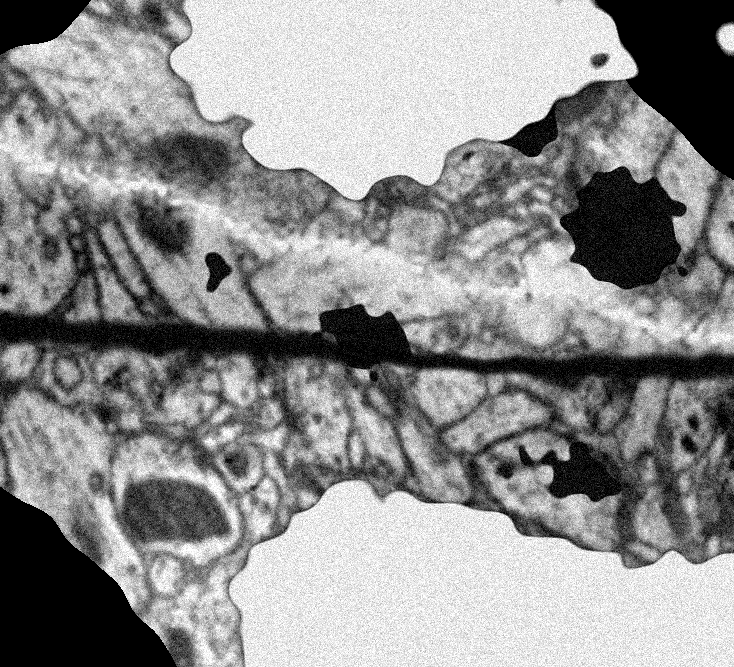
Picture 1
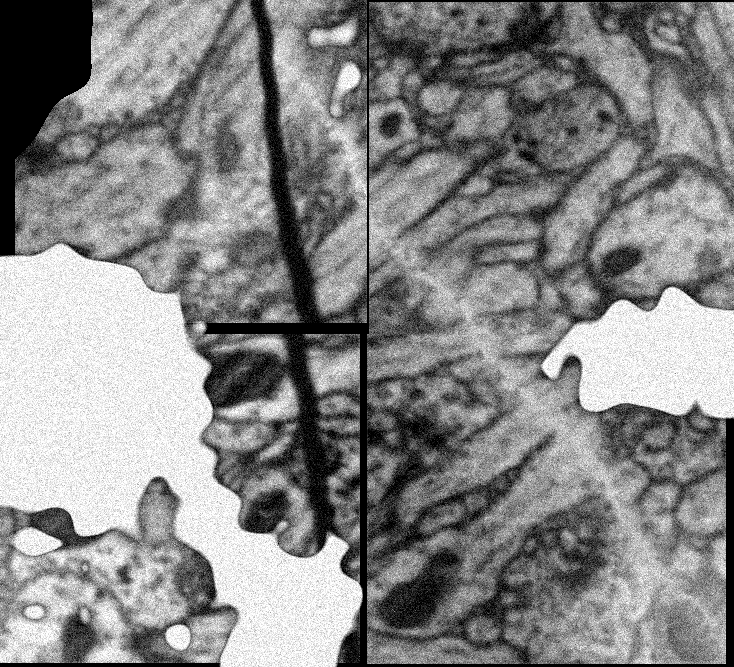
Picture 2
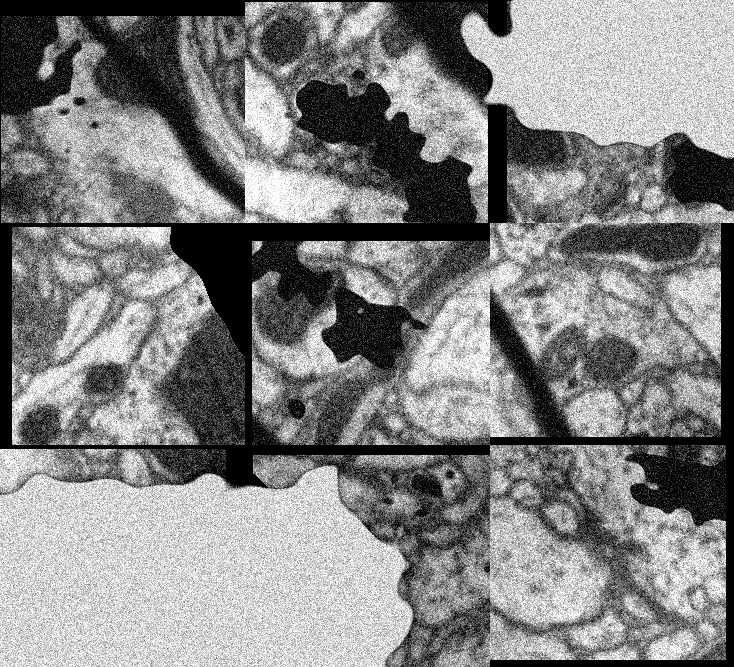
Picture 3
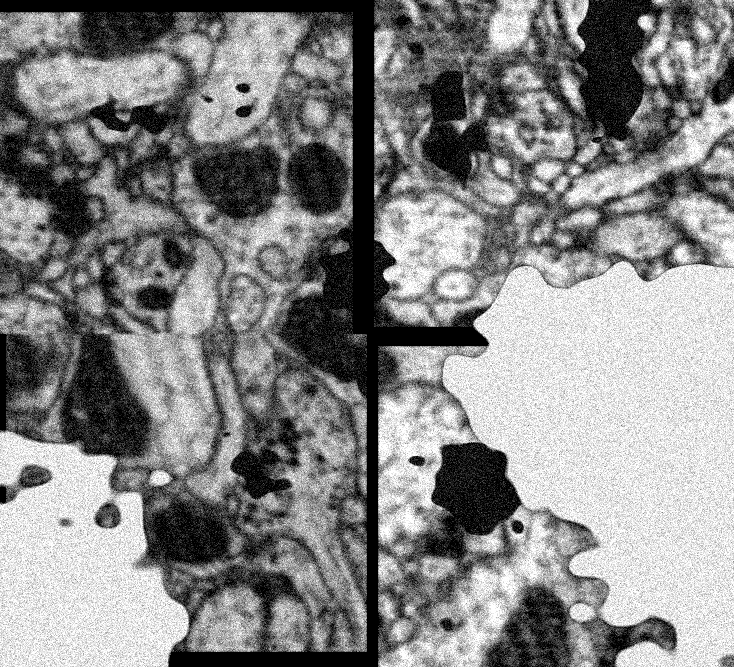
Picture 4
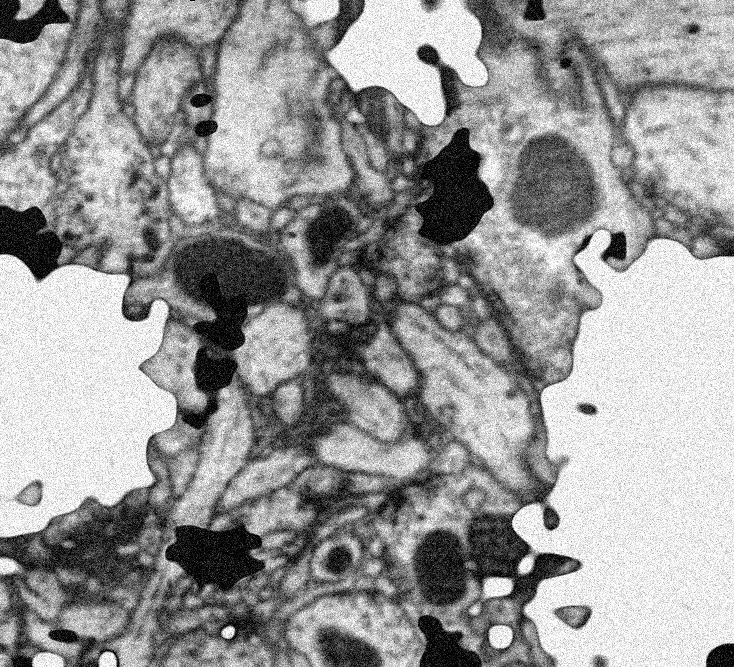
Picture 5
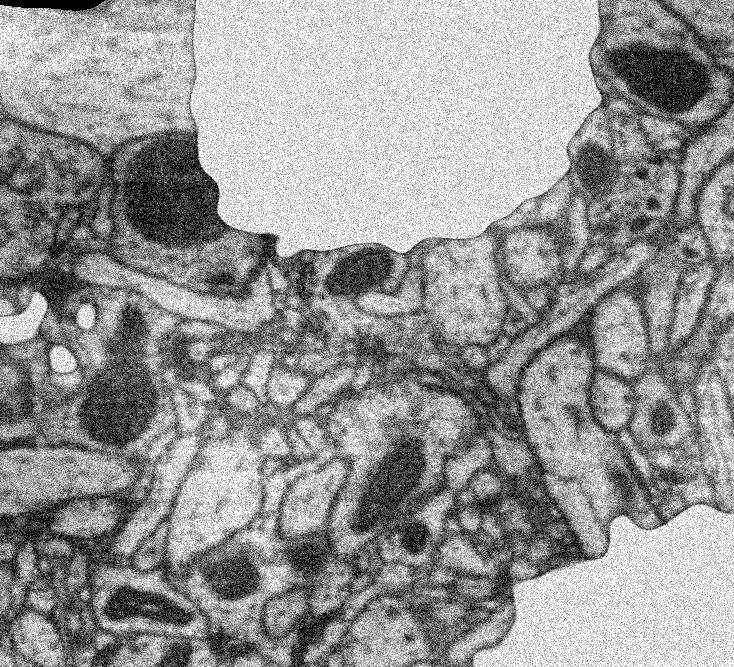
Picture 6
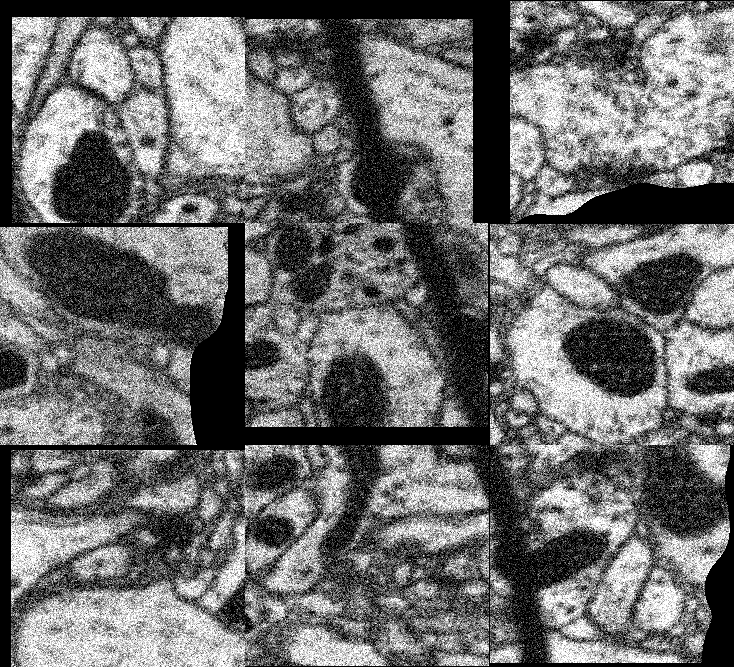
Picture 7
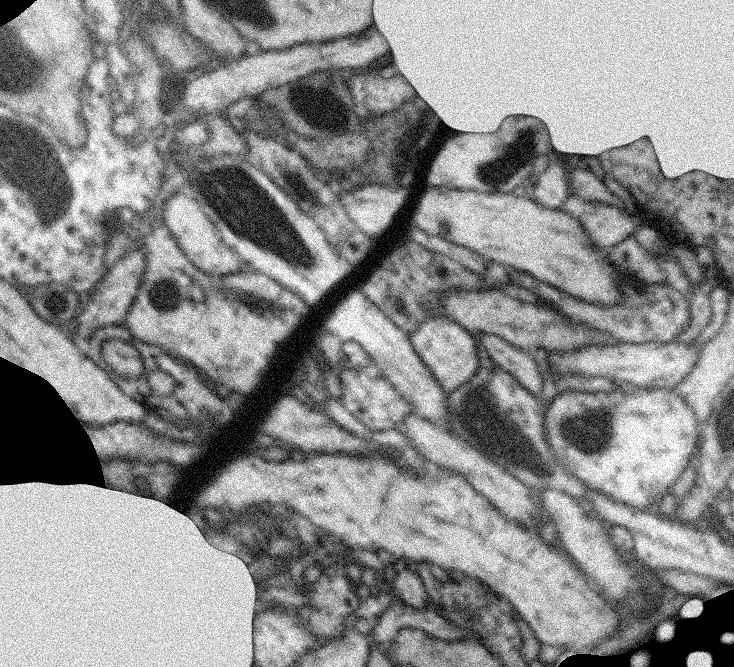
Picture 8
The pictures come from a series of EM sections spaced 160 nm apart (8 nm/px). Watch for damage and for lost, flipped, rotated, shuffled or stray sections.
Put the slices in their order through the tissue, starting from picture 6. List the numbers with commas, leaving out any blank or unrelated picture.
6, 4, 5, 1, 2, 8, 3, 7

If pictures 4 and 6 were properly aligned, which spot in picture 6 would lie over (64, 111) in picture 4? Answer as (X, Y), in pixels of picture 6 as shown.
(54, 505)

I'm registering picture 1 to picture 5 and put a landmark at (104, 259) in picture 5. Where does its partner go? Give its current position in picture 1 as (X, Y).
(635, 449)

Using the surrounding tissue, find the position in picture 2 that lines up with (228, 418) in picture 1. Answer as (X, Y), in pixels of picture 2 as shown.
(402, 485)

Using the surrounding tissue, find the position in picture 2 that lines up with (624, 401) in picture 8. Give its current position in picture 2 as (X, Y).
(643, 190)

